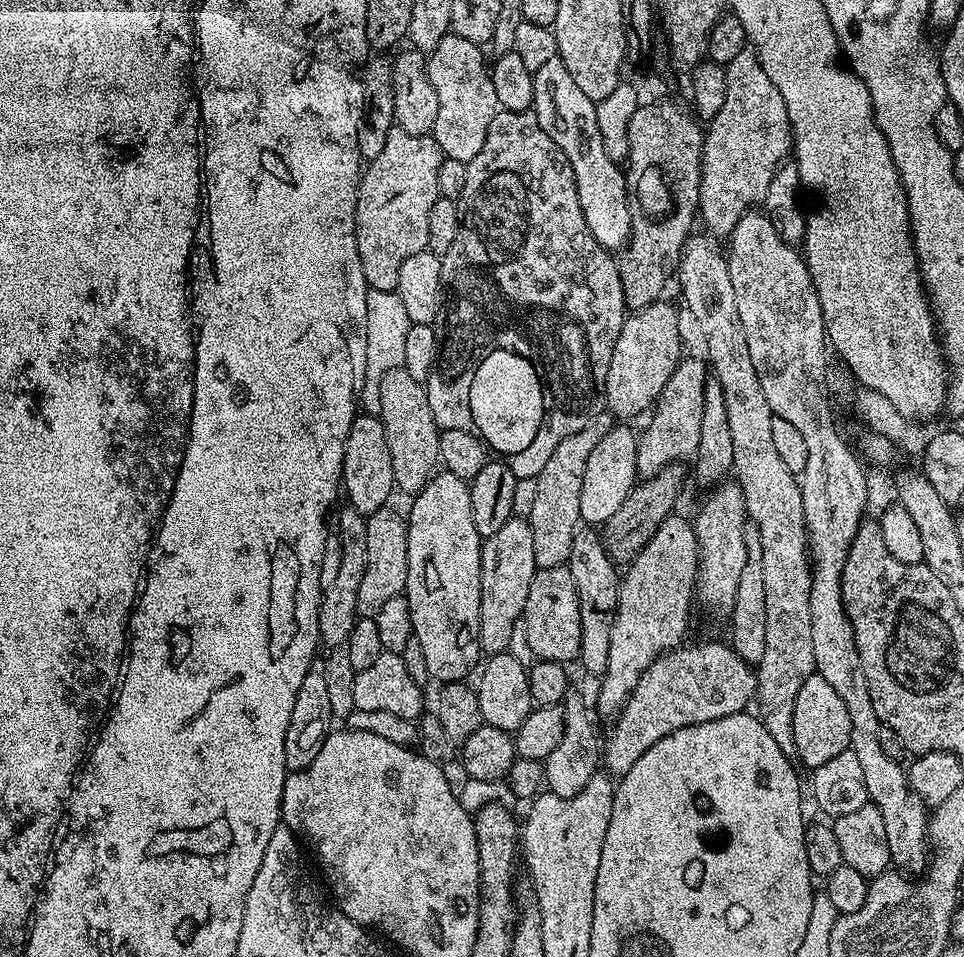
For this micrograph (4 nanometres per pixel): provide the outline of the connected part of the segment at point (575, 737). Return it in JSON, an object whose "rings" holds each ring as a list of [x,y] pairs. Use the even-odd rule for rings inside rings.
{"rings":[[[569,690],[565,694],[562,707],[564,709],[562,742],[558,742],[554,754],[550,754],[548,759],[543,761],[544,782],[547,791],[553,792],[555,796],[570,798],[578,794],[582,786],[586,786],[586,782],[590,782],[590,778],[597,775],[601,767],[602,732],[600,736],[600,728],[596,725],[597,717],[593,709],[589,705],[589,709],[584,705],[583,698],[576,693],[576,690]]]}

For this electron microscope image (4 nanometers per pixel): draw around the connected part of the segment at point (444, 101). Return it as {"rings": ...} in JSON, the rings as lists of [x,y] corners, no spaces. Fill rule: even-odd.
{"rings":[[[447,35],[438,42],[438,46],[427,57],[430,86],[434,86],[434,94],[438,94],[438,118],[434,118],[434,126],[430,135],[436,139],[440,151],[447,158],[458,158],[458,162],[467,164],[469,160],[482,150],[482,142],[486,142],[486,130],[490,130],[490,122],[498,111],[498,94],[494,94],[494,82],[490,71],[486,52],[481,45],[466,42],[466,38]]]}

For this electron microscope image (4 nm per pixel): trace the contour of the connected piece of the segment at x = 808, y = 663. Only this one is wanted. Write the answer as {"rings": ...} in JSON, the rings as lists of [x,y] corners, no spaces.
{"rings":[[[697,234],[689,235],[688,240],[684,243],[684,250],[680,253],[680,267],[678,269],[678,280],[680,276],[680,288],[684,291],[684,304],[688,307],[690,315],[696,319],[696,324],[700,327],[702,335],[708,339],[708,356],[710,361],[711,371],[714,373],[714,378],[719,381],[722,390],[726,394],[726,418],[730,421],[730,438],[734,438],[734,476],[738,483],[742,486],[742,494],[746,502],[746,510],[748,511],[748,519],[751,523],[758,526],[760,537],[762,538],[762,578],[766,581],[766,654],[762,654],[758,671],[756,672],[756,694],[755,699],[760,700],[760,709],[758,715],[760,720],[766,726],[770,738],[774,738],[774,742],[778,742],[778,746],[782,749],[782,754],[786,754],[789,758],[795,757],[796,747],[794,746],[794,702],[798,699],[798,690],[802,690],[802,682],[806,678],[810,678],[816,672],[816,663],[814,662],[814,638],[810,630],[810,586],[812,585],[812,561],[810,559],[810,541],[808,538],[808,527],[804,525],[804,507],[802,506],[802,490],[800,489],[800,482],[797,473],[791,472],[788,467],[782,463],[782,457],[778,455],[774,447],[772,431],[770,431],[770,422],[773,414],[770,410],[770,402],[766,402],[766,394],[762,394],[762,382],[758,382],[758,374],[754,371],[754,361],[750,359],[750,346],[746,343],[746,330],[742,330],[742,318],[738,318],[738,305],[734,299],[734,286],[730,283],[730,270],[728,269],[728,257],[722,251],[715,239],[711,235],[703,234],[704,236],[696,236]]]}

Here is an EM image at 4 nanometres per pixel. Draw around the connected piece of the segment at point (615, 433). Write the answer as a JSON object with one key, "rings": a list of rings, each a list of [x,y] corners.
{"rings":[[[624,422],[617,423],[594,446],[590,458],[586,458],[586,474],[582,474],[582,502],[580,503],[580,519],[588,526],[602,526],[614,513],[618,506],[626,502],[626,498],[632,493],[638,483],[636,470],[636,441],[637,433],[628,429]]]}

